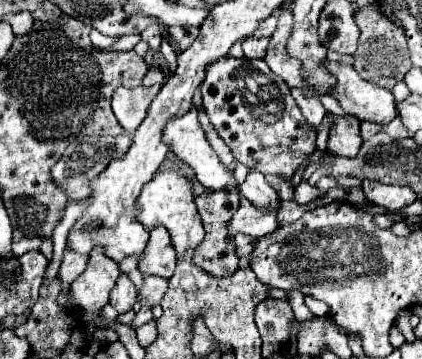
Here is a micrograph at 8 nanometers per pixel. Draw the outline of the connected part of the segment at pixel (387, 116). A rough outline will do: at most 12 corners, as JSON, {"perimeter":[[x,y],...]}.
{"perimeter":[[326,61],[334,99],[348,115],[378,125],[396,117],[388,89],[354,67]]}

